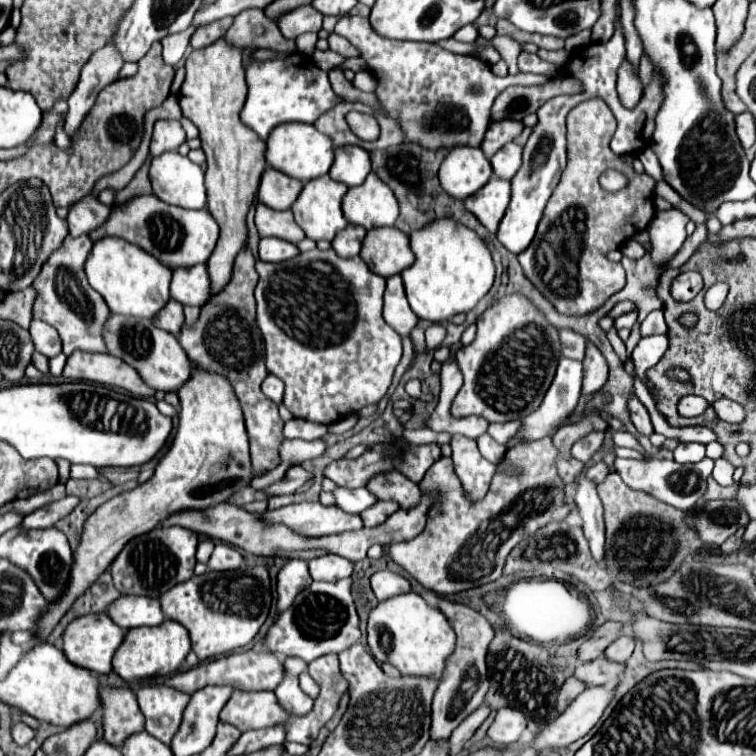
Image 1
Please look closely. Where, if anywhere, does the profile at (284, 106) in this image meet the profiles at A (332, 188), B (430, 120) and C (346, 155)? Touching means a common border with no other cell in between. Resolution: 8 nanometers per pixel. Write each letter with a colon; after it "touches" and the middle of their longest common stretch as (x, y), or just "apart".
A: apart
B: touches (327, 110)
C: apart

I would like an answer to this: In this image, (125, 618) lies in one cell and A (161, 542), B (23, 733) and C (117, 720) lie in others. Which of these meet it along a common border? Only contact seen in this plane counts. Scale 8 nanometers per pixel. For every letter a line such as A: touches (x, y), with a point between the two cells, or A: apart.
A: touches (139, 595)
B: apart
C: apart

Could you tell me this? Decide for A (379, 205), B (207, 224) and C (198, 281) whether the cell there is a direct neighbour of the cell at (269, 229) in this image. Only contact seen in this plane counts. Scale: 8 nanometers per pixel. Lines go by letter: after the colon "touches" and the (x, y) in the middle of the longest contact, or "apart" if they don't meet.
A: apart
B: apart
C: apart

